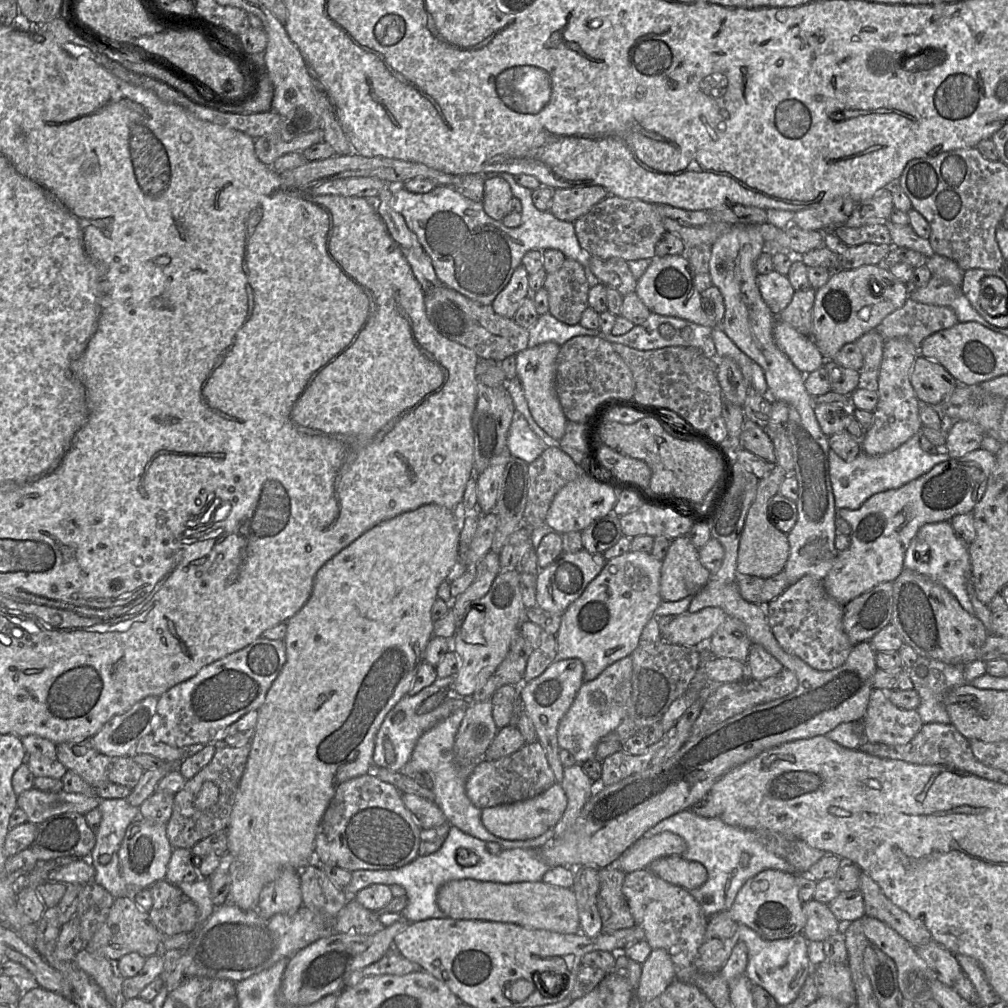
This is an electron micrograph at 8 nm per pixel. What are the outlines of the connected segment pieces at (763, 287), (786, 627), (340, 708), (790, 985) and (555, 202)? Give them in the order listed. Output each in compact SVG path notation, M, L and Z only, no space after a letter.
M776 271L758 274L757 285L763 300L777 316L789 305L795 293L787 276Z
M806 575L789 585L764 608L771 630L780 646L816 670L828 671L841 666L854 646L844 631L844 606L830 597L824 587L824 581L814 576Z
M426 504L381 522L363 533L358 539L328 560L316 573L313 590L306 604L286 621L284 638L286 662L268 690L258 711L255 732L251 739L251 750L242 775L227 829L228 852L233 856L230 866L231 884L229 902L242 910L257 910L259 896L265 885L274 881L284 867L301 870L316 862L314 846L317 829L322 817L343 782L372 771L375 738L387 714L404 698L416 677L420 665L425 661L428 642L433 636L434 622L431 609L437 599L438 587L444 580L451 580L459 561L459 535L461 512L437 504Z
M738 924L738 941L747 946L747 967L745 975L752 984L761 986L769 992L778 1005L786 1005L796 999L807 977L813 973L808 958L808 940L800 933L790 938L766 940L753 929Z
M600 185L559 188L554 190L549 212L561 221L573 223L607 196Z

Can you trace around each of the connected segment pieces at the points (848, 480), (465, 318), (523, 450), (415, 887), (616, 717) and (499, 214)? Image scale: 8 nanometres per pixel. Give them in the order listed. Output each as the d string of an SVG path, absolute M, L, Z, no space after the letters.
M918 433L895 450L871 456L860 452L852 461L845 461L833 450L829 451L829 471L837 509L859 509L874 494L897 489L930 471L935 465L950 459L944 449L931 455L924 452Z
M446 286L426 291L425 310L429 320L440 334L473 350L479 359L501 362L528 347L528 329L516 324L513 318L497 314L491 305L472 301Z
M515 411L507 436L507 448L512 457L530 464L547 447L533 432L523 415Z
M451 826L441 848L427 856L416 857L409 864L392 870L356 870L351 872L351 881L343 889L347 897L354 897L360 890L373 885L399 885L405 889L407 905L401 912L378 914L380 922L390 926L401 917L408 922L445 918L437 905L437 892L452 880L473 879L482 882L511 884L518 882L541 882L550 867L541 859L539 849L514 848L502 850L497 855L487 851L486 841L480 840Z
M626 656L605 668L594 680L583 682L578 693L557 730L560 749L569 751L577 764L596 758L600 739L614 732L626 717L628 701L632 692L632 657Z
M496 176L485 177L482 203L485 213L492 219L501 221L511 213L508 203L513 197L507 181Z

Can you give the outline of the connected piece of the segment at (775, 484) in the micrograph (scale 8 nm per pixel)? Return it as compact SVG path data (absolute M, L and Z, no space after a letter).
M773 465L768 474L760 479L755 499L747 512L739 543L737 558L739 575L756 576L765 580L784 571L789 557L788 537L769 521L767 510L769 501L778 494L780 485L786 476L787 472L781 466Z

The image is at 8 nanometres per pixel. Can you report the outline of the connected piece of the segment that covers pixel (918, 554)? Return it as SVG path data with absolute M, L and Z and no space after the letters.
M950 521L923 525L911 540L904 556L903 566L929 578L946 588L970 615L975 615L967 593L970 558L967 545L956 535Z

